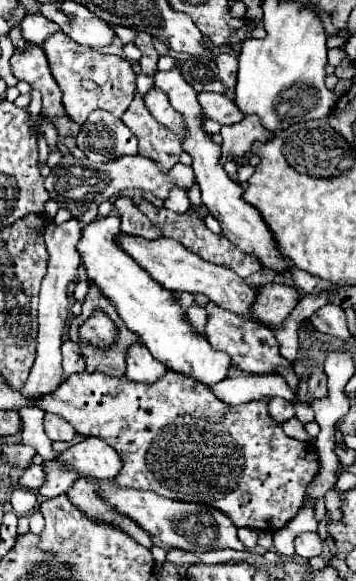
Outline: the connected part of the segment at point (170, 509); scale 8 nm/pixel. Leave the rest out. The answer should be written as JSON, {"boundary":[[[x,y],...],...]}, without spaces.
{"boundary":[[[101,481],[99,485],[101,485],[101,495],[107,499],[109,505],[113,505],[117,511],[137,521],[143,529],[147,529],[155,539],[159,539],[167,547],[199,551],[199,553],[217,551],[217,549],[237,549],[237,551],[245,549],[245,545],[237,537],[237,525],[223,511],[215,507],[207,507],[201,503],[173,501],[173,499],[165,499],[149,491],[121,489],[121,487],[111,487],[111,485],[103,487]]]}

